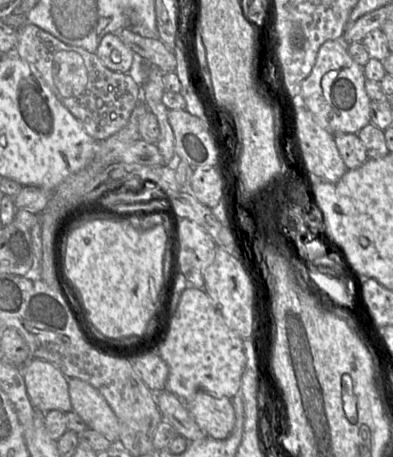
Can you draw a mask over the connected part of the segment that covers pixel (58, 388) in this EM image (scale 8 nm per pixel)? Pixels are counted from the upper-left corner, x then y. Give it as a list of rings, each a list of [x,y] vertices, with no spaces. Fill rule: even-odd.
[[[31,358],[20,369],[28,397],[36,410],[41,413],[51,410],[67,413],[73,410],[68,379],[53,364]]]

